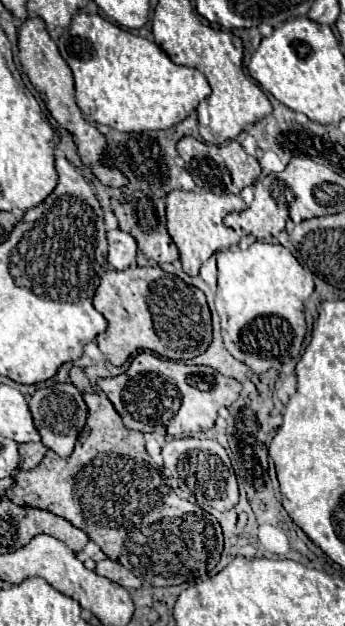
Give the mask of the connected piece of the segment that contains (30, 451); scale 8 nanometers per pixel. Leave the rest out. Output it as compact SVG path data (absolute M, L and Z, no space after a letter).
M42 442L22 443L19 444L18 451L20 455L18 469L28 470L28 468L34 468L40 464L40 460L46 454L46 446Z

